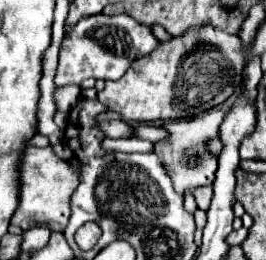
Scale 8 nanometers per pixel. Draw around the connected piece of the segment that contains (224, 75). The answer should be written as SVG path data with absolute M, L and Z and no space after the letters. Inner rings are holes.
M203 24L203 28L195 28L195 32L187 32L183 36L175 36L165 42L159 42L159 48L135 60L123 78L115 82L107 80L105 88L97 92L97 100L109 110L117 110L125 122L189 120L219 106L235 92L235 88L241 84L243 62L245 62L243 46L239 36L231 36L227 32L219 32L211 28L211 24Z

